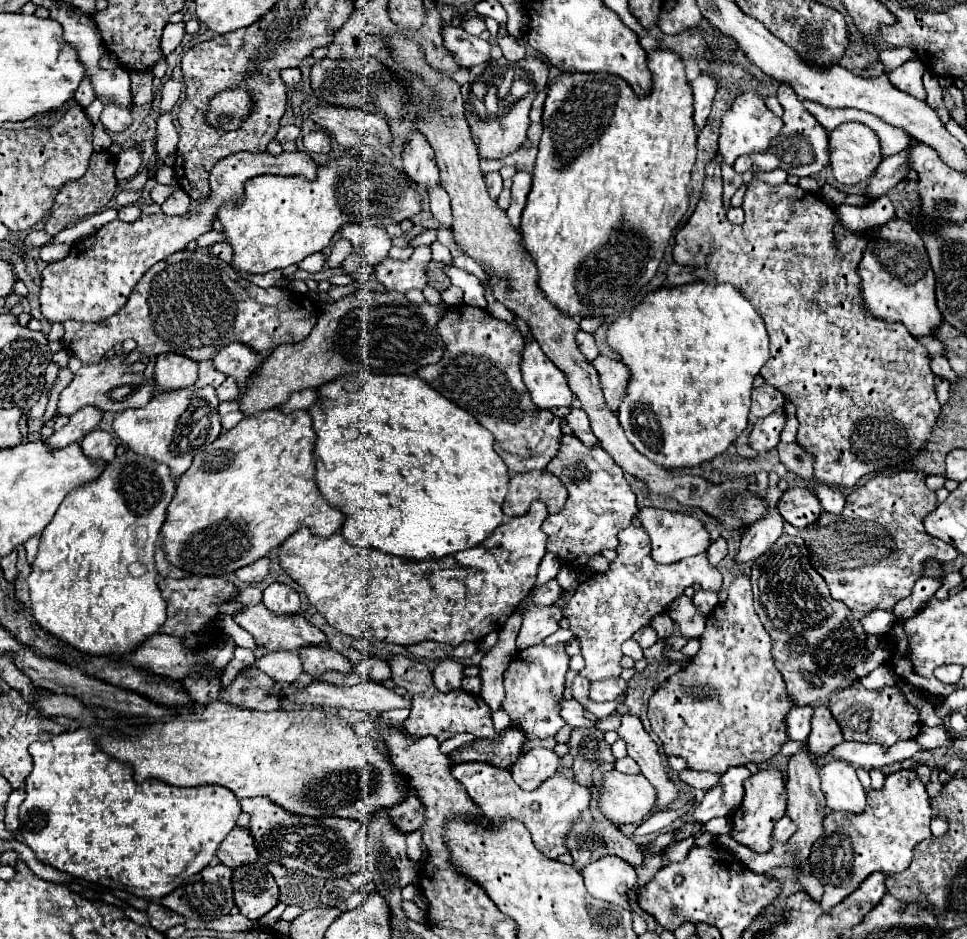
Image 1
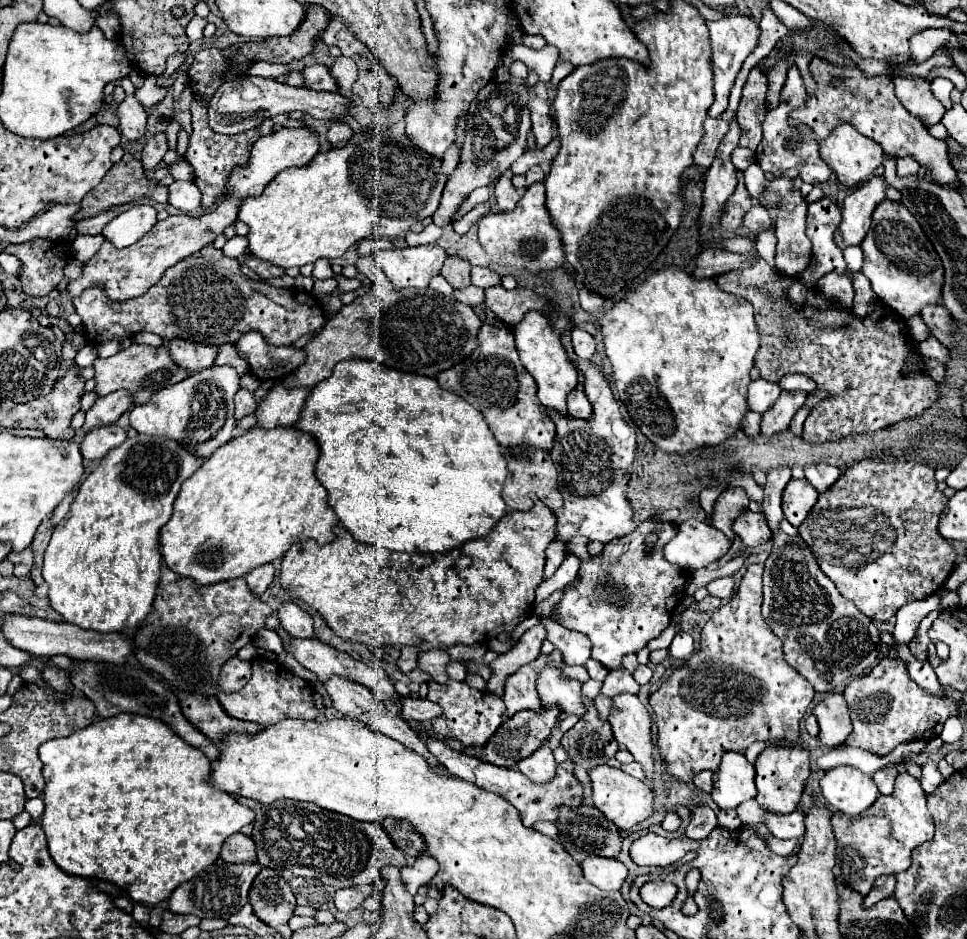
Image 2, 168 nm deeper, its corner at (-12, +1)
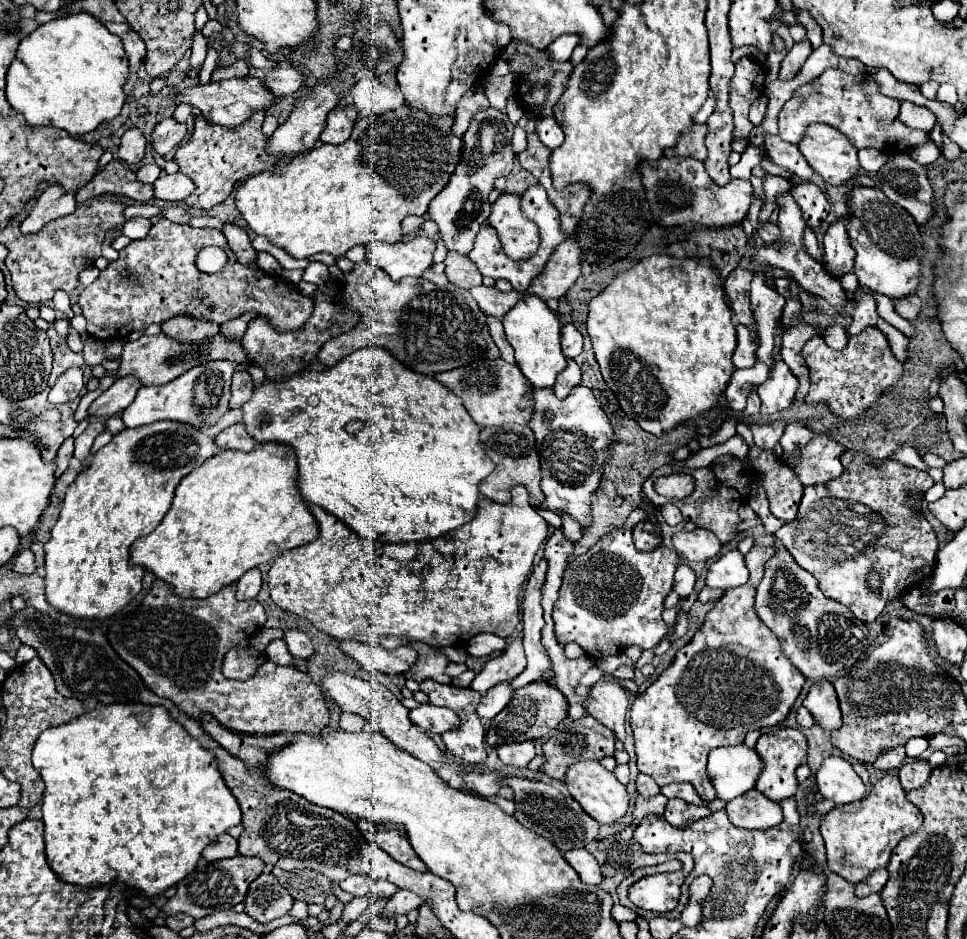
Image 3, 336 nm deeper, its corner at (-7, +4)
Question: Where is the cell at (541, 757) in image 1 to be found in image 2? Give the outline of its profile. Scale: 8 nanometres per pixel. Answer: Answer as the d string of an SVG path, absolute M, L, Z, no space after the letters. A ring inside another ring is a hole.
M548 745L538 747L530 757L520 759L516 765L528 779L532 779L534 783L546 783L554 777L556 771L556 761L554 755L550 751Z

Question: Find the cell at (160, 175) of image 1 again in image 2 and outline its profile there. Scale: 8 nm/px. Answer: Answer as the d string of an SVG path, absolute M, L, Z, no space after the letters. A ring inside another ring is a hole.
M174 181L168 189L168 203L172 207L184 213L200 207L200 189L194 185L194 181Z

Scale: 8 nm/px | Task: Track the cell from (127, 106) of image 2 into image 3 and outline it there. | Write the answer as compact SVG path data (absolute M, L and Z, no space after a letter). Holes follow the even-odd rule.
M127 128L125 134L121 136L121 144L119 144L119 158L129 162L129 164L135 164L143 158L145 154L145 136L139 128Z

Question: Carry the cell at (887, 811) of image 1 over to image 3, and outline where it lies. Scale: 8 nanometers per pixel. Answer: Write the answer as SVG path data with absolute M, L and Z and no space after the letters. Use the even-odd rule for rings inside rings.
M885 774L875 786L873 790L865 796L865 800L859 802L857 810L849 812L849 806L835 806L831 812L827 812L823 816L821 822L821 836L825 840L825 848L827 848L827 868L839 876L843 876L847 882L851 884L859 884L863 880L867 880L873 870L877 868L885 868L891 860L891 852L893 848L909 834L917 832L923 824L923 814L907 800L905 790L899 782L899 776L895 774Z

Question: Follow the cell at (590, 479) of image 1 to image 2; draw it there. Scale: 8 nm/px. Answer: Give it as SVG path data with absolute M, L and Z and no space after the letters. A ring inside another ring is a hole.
M594 365L584 369L584 377L584 393L594 407L594 415L590 415L590 419L574 419L548 409L548 415L556 425L550 457L558 467L558 489L564 499L564 507L554 509L552 513L558 519L556 535L560 541L582 535L588 537L588 541L608 543L636 529L632 507L626 499L636 449L636 431L626 425L606 377Z

